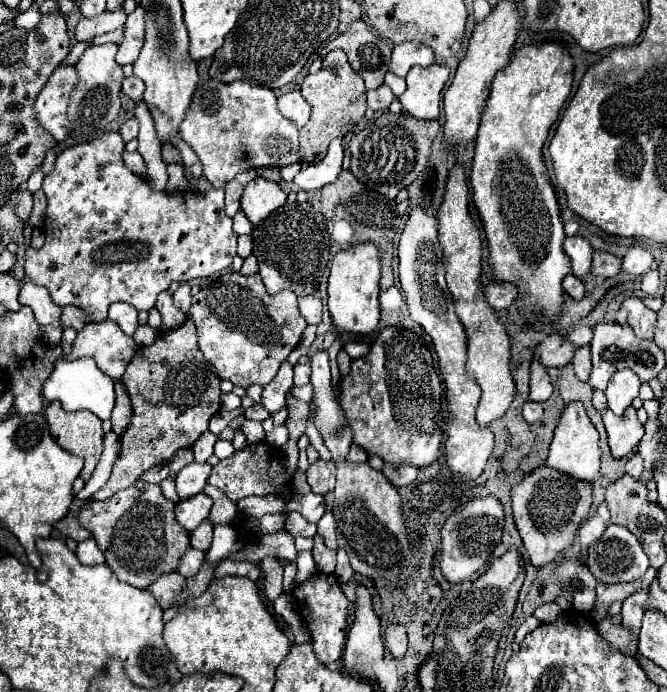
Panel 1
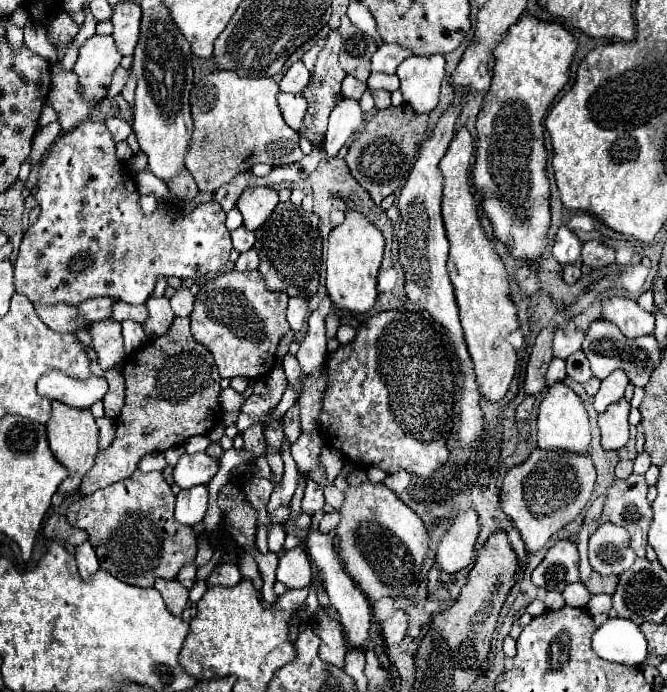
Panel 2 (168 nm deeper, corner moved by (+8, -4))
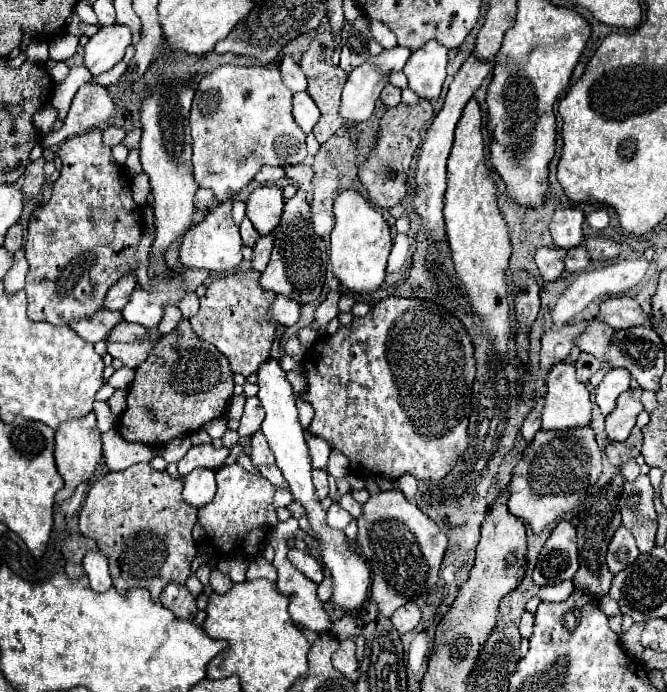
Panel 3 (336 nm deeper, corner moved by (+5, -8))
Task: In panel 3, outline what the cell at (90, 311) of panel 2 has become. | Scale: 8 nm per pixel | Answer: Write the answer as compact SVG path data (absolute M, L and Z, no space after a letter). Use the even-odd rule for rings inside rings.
M126 274L124 278L120 278L106 294L106 300L104 300L104 310L110 310L110 312L122 312L130 294L134 292L136 288L136 280L134 280L134 274Z

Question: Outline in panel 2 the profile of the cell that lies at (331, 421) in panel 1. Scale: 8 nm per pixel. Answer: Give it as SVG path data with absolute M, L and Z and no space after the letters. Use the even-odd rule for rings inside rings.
M319 310L309 316L309 330L299 346L297 360L301 368L321 368L327 356L327 338L325 338L325 320L319 316Z

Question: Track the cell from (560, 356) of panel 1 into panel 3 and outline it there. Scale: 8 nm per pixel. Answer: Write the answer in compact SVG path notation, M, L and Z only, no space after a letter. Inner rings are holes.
M594 318L588 322L586 330L576 338L576 346L580 352L588 352L588 354L596 356L598 360L602 360L612 334L614 334L614 328L610 328L608 324Z

